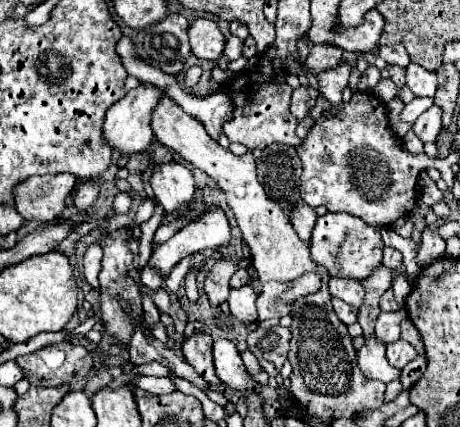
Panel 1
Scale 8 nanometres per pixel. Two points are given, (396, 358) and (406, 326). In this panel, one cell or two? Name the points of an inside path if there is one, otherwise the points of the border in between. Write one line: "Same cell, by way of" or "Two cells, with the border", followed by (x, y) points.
Two cells, with the border (400, 339), (404, 340), (404, 342), (408, 342), (408, 344), (411, 344), (411, 346), (414, 346), (418, 355)

